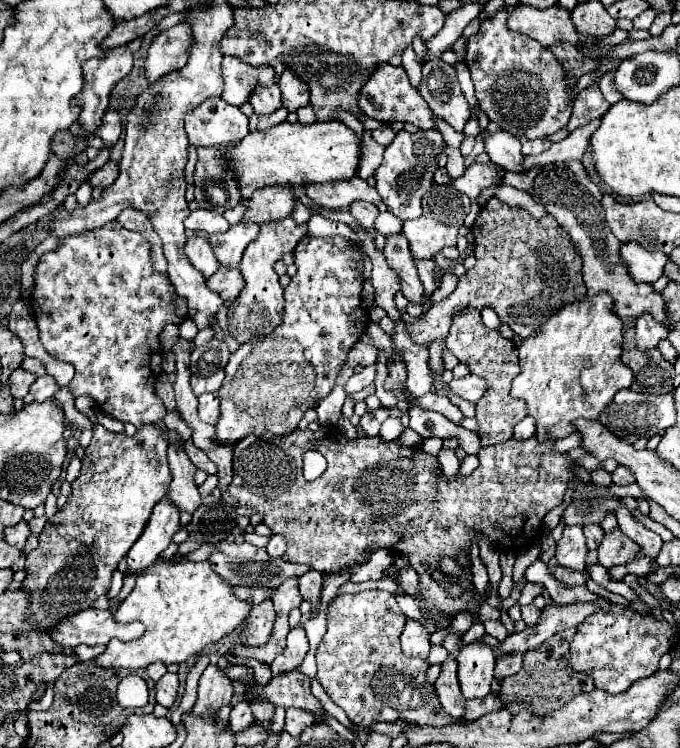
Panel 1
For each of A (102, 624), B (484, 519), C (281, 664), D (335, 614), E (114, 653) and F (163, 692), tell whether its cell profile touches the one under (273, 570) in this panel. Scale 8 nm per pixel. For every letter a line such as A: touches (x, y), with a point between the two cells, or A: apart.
A: apart
B: touches (296, 564)
C: apart
D: apart
E: touches (218, 575)
F: apart

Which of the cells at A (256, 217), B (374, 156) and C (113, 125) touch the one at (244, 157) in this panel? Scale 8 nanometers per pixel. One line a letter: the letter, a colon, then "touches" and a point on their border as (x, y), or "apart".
A: touches (267, 186)
B: touches (360, 156)
C: apart

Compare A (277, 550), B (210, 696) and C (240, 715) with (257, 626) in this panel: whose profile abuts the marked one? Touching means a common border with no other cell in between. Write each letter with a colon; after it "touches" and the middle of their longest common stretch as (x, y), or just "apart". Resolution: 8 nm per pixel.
A: apart
B: apart
C: apart

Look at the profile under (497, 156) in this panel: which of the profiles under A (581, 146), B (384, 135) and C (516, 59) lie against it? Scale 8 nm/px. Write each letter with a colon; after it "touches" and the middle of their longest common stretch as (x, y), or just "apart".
A: touches (522, 165)
B: apart
C: touches (509, 132)

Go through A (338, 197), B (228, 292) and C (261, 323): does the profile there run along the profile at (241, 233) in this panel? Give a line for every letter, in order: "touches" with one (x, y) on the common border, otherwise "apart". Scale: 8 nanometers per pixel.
A: apart
B: touches (227, 268)
C: touches (248, 245)

